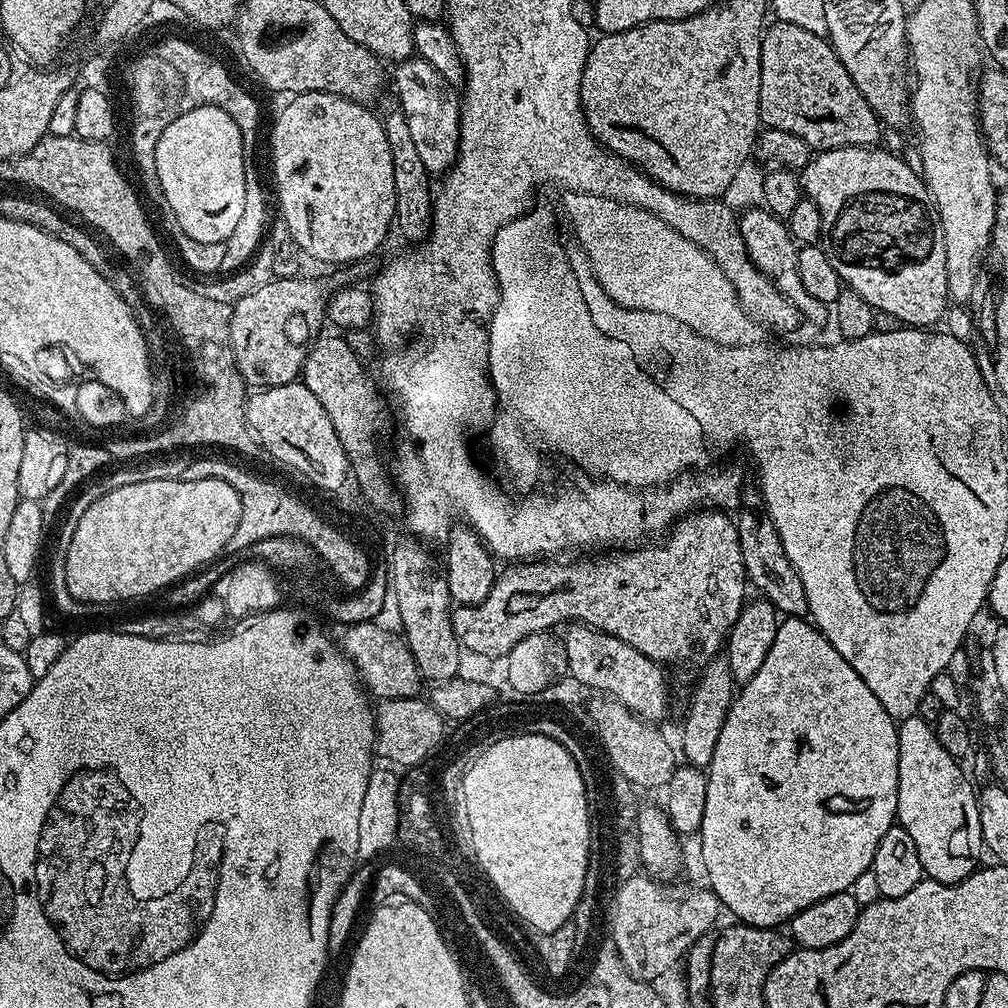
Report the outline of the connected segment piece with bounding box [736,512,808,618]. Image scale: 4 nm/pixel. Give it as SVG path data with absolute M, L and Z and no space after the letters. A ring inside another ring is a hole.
M744 512L736 520L736 529L740 535L742 546L742 562L747 583L757 588L759 595L769 600L776 607L781 617L803 617L808 612L806 602L806 586L802 586L802 578L794 570L790 558L786 558L786 550L782 546L782 538L772 521L762 518L756 512Z

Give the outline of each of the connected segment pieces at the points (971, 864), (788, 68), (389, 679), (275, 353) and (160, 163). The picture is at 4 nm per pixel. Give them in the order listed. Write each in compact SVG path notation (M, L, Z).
M914 715L898 724L898 806L896 819L899 827L904 828L914 838L914 850L922 862L925 877L943 884L957 884L976 871L981 863L980 852L984 848L984 839L978 818L977 789L972 789L968 776L963 772L961 761L946 754L946 746L938 742L936 729L926 723L920 715Z
M777 19L765 27L760 37L760 122L765 129L782 130L806 142L809 149L829 152L831 148L876 146L880 141L882 121L862 98L854 78L842 66L836 51L825 37L802 30L790 22Z
M380 622L371 624L349 624L338 636L338 647L349 662L356 667L356 675L361 685L377 701L401 700L411 696L419 697L422 677L418 670L418 662L414 662L414 654L408 648L408 642L399 631L391 632L383 628Z
M347 271L333 272L336 273L329 280L299 280L296 276L289 280L273 278L266 286L258 286L254 294L244 295L232 305L230 342L236 368L245 385L256 390L273 388L291 384L303 373L309 341L321 331L320 327L325 327L329 298L349 283L344 273Z
M218 105L198 106L197 109L182 114L180 118L175 118L158 138L157 172L162 193L165 194L167 211L178 218L178 223L186 234L195 241L206 243L222 243L230 238L245 209L246 195L242 134L233 118L220 110Z

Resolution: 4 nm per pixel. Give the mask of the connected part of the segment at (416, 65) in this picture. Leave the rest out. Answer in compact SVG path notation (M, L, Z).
M411 56L395 65L394 86L400 111L407 120L414 147L430 176L445 175L456 163L460 146L460 109L455 87L424 59Z

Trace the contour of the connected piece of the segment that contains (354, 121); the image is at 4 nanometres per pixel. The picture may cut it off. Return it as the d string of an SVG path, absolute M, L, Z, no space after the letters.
M301 92L299 94L293 95L292 100L280 113L276 116L276 121L272 124L272 172L276 175L276 196L280 199L280 212L284 215L284 224L288 227L288 232L292 235L292 240L305 252L308 256L313 256L316 260L321 260L324 264L336 264L332 266L348 266L344 264L352 264L355 260L364 260L384 239L388 236L388 227L391 229L393 227L396 218L396 199L394 198L394 162L390 162L390 142L386 142L386 130L384 129L384 121L378 115L375 116L371 111L371 107L359 104L353 100L347 100L341 96L335 96L334 94L326 94L325 92Z

